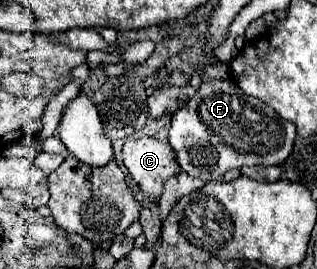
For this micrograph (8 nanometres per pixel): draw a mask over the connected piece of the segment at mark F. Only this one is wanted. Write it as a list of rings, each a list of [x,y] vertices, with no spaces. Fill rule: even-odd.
[[[205,79],[201,89],[171,117],[169,143],[177,155],[177,163],[189,175],[205,183],[221,179],[229,169],[241,165],[281,165],[295,141],[295,125],[277,117],[277,113],[259,99],[243,95],[233,81]],[[245,101],[253,109],[245,109]]]

